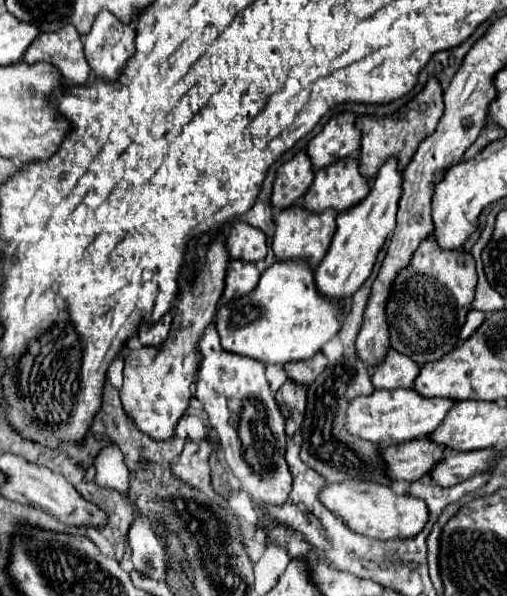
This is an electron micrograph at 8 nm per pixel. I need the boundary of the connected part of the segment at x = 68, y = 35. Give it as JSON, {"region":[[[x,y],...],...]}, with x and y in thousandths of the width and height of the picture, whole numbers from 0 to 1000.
{"region":[[[126,42],[107,55],[79,55],[71,72],[51,86],[47,102],[55,109],[91,102],[122,119],[130,143],[162,143],[174,136],[178,112],[162,89],[158,59],[142,42]]]}

